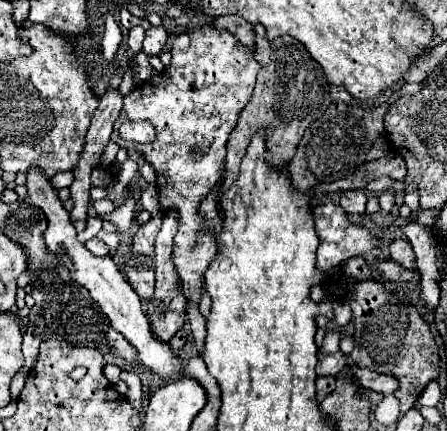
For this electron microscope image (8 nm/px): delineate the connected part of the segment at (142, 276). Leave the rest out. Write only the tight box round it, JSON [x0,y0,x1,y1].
[124,217,162,299]

